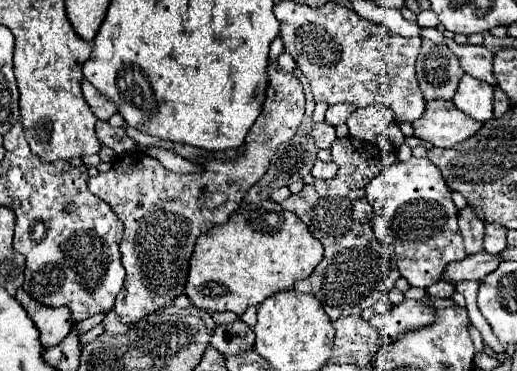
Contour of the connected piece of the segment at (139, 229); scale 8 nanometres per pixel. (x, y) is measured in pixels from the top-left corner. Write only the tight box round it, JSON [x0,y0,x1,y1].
[88,65,304,325]

